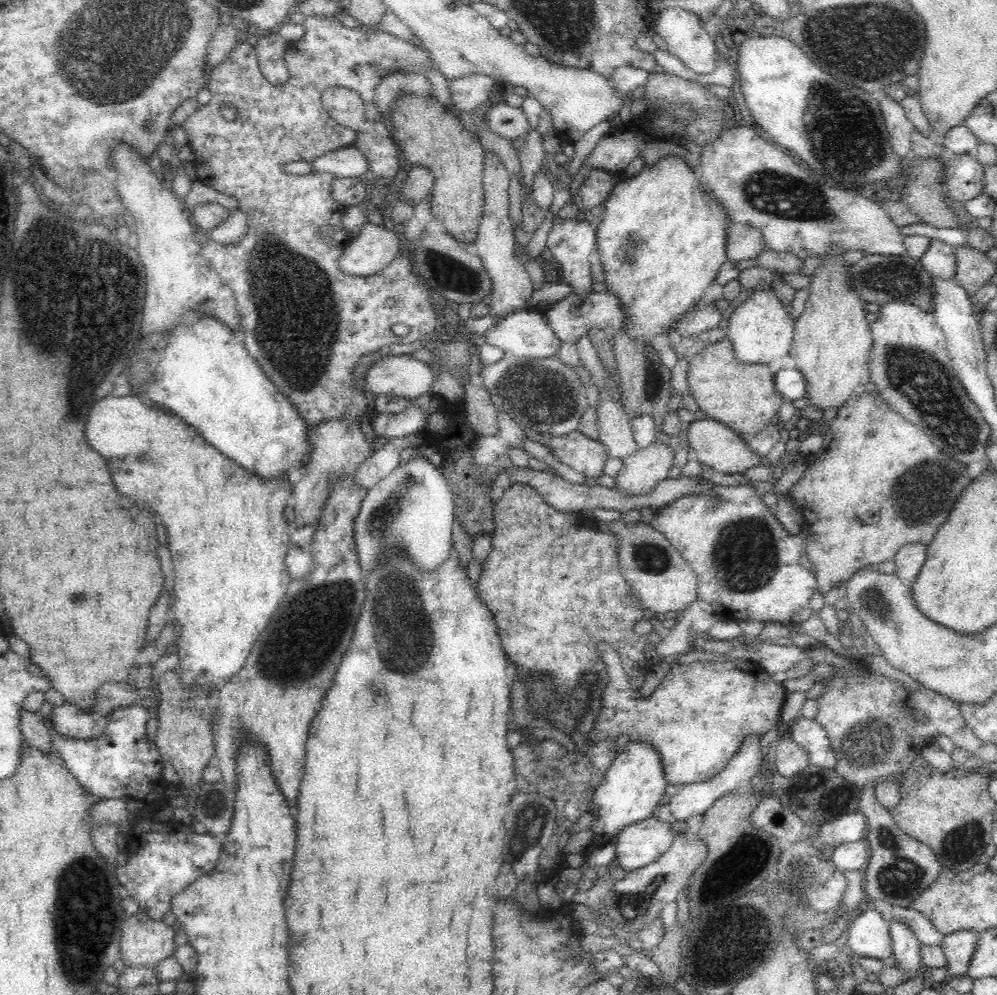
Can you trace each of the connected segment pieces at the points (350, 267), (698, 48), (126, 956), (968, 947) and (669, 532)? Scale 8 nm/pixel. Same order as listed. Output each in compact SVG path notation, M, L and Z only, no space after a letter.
M364 223L360 238L345 248L338 260L338 267L350 276L378 274L392 264L395 255L403 249L404 242L398 230Z
M670 7L660 11L660 19L655 26L656 39L668 46L670 54L677 56L690 70L698 74L710 74L714 72L716 63L716 50L714 38L710 37L700 28L700 17L682 9L682 7Z
M138 911L134 915L126 916L122 923L120 941L120 956L126 967L153 968L164 958L171 956L175 951L174 929L163 921L152 920L145 912Z
M965 930L943 936L939 945L946 957L949 977L965 975L968 970L968 962L972 958L972 952L976 950L978 934L979 932L976 931Z
M750 482L737 485L712 484L712 494L684 494L666 506L659 507L648 524L662 533L698 577L697 598L712 606L724 606L724 618L780 623L792 627L803 623L814 613L808 601L817 589L817 577L812 570L800 564L804 554L803 533L792 534L784 529L774 510L756 493Z

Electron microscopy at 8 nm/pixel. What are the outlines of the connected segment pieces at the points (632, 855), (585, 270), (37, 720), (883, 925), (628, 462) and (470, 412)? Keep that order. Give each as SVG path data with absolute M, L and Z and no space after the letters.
M656 818L626 825L614 837L615 860L627 872L649 866L669 850L673 838L670 824Z
M557 214L553 217L551 230L548 234L546 251L553 255L551 262L558 262L562 267L560 277L564 278L563 283L574 287L575 294L592 293L593 281L591 278L591 265L588 257L596 249L596 228L589 220L580 221L570 218L561 218Z
M23 708L20 711L20 729L22 729L26 745L40 750L45 756L50 756L53 749L52 734L42 716Z
M875 908L860 912L849 924L846 946L859 956L891 961L893 956L889 922Z
M664 442L652 443L648 448L639 448L622 460L622 466L614 477L614 487L626 495L640 496L652 492L654 486L667 478L672 462L672 451Z
M477 377L466 382L466 394L463 402L465 421L472 426L481 438L495 437L500 432L497 415L498 409L492 404L492 401L490 401L490 395L488 395L488 392L482 384L479 383Z

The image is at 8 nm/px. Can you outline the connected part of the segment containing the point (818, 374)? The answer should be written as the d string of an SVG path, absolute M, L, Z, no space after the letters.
M832 250L827 254L828 264L818 268L812 274L812 284L808 288L810 297L806 302L806 308L801 316L795 319L795 335L793 336L790 356L795 360L795 368L804 376L806 388L806 402L824 414L826 411L841 409L848 399L856 394L857 389L872 384L872 375L869 369L869 354L872 350L872 333L870 325L866 321L867 310L865 301L861 300L856 293L852 293L847 282L849 267L843 264L841 250Z

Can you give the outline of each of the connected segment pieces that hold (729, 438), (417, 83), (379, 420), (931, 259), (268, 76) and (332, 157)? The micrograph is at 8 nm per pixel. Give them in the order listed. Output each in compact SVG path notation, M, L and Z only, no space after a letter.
M710 417L698 420L695 418L686 429L686 436L690 449L696 453L697 461L706 464L718 472L736 474L744 472L750 466L760 464L760 457L750 451L746 437L742 437L732 429Z
M394 73L393 75L388 75L384 77L379 85L376 87L376 92L374 95L376 106L380 109L380 112L384 114L389 111L394 101L400 98L402 95L418 95L420 97L426 97L426 94L431 92L429 80L426 76L416 73Z
M409 406L402 412L379 414L371 421L376 440L398 438L420 432L428 414L418 407Z
M931 239L928 251L918 260L933 277L954 279L957 264L956 248L946 242Z
M277 30L258 33L258 44L255 46L256 60L259 62L260 74L272 85L279 85L288 80L284 54L290 45Z
M354 145L331 150L310 161L310 172L328 173L334 178L361 177L366 170L366 159Z

